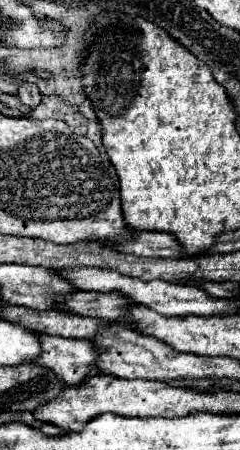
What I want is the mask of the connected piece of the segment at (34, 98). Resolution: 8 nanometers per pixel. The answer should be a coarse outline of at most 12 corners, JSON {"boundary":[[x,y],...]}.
{"boundary":[[19,83],[19,101],[37,107],[41,103],[41,93],[37,85]]}

